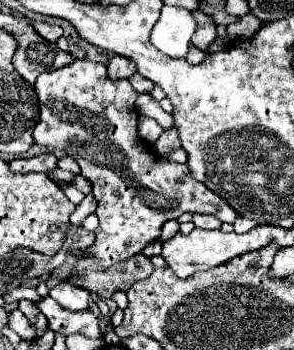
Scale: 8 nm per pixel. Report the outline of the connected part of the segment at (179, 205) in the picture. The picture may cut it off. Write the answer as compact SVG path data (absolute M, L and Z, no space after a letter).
M75 59L67 67L41 73L33 87L37 91L39 111L41 111L39 123L33 129L35 145L47 147L53 151L63 151L65 155L73 157L79 163L83 177L89 179L93 185L93 195L97 199L95 215L99 217L99 227L93 231L95 241L91 247L85 249L85 255L99 259L101 269L109 269L111 265L117 265L119 261L125 261L127 257L141 253L151 241L159 239L163 223L177 219L183 213L213 215L221 223L233 223L239 217L227 205L227 201L223 201L219 195L215 195L197 179L193 179L187 165L169 163L169 161L165 163L155 153L149 151L147 143L143 143L137 135L135 111L127 109L127 81L123 79L111 81L107 77L105 65L87 61L87 59Z

